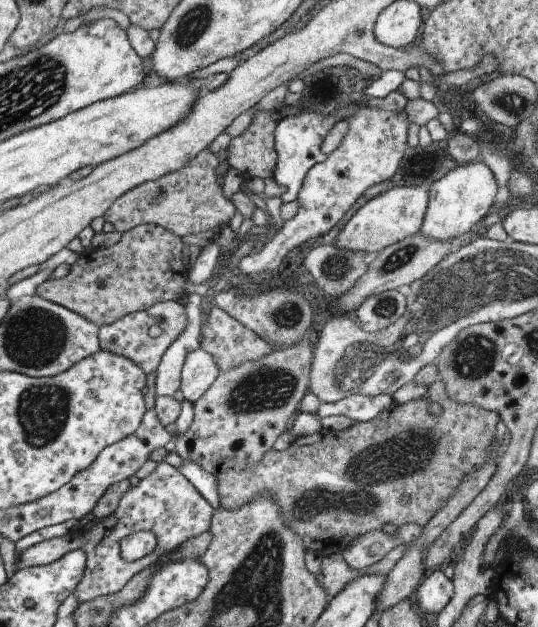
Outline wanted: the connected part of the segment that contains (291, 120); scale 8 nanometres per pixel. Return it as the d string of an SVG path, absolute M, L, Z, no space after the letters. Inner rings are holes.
M351 103L345 109L337 109L337 115L334 115L334 117L330 117L329 114L318 114L300 108L297 109L294 115L286 115L285 118L279 121L275 130L277 165L273 177L280 187L286 189L279 197L282 200L282 204L292 203L298 198L308 171L314 165L326 160L327 155L324 155L320 149L322 140L328 134L334 123L345 120L348 116L358 112L355 107Z

